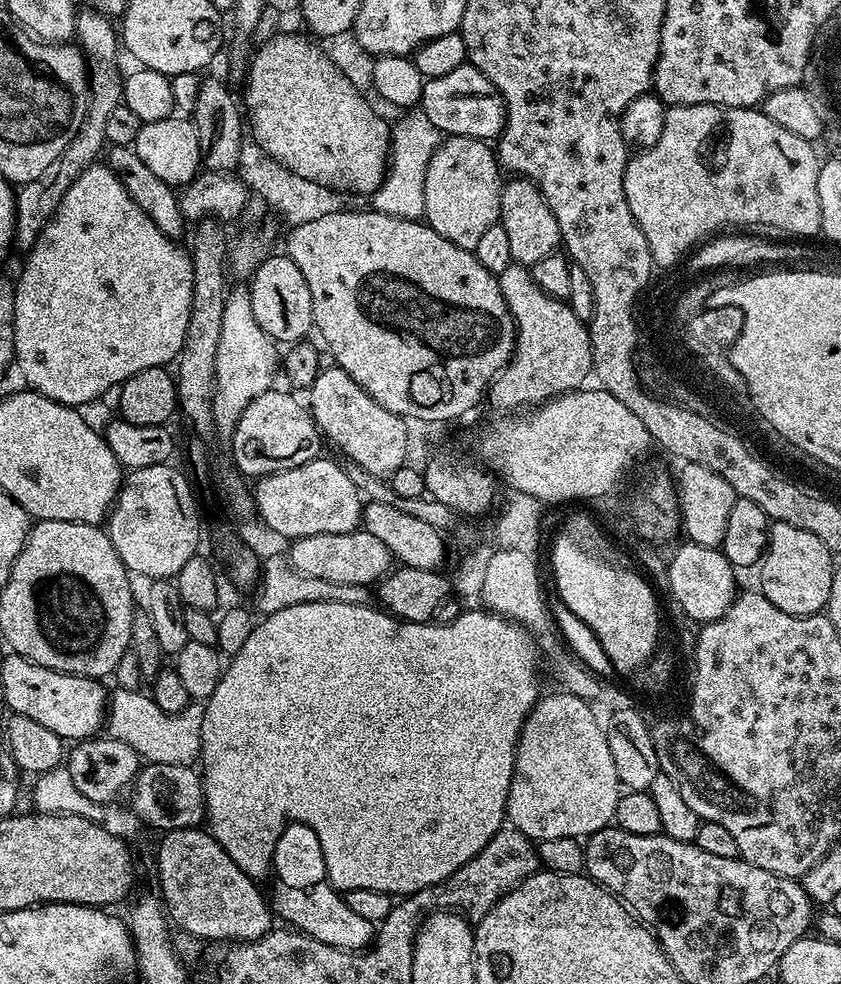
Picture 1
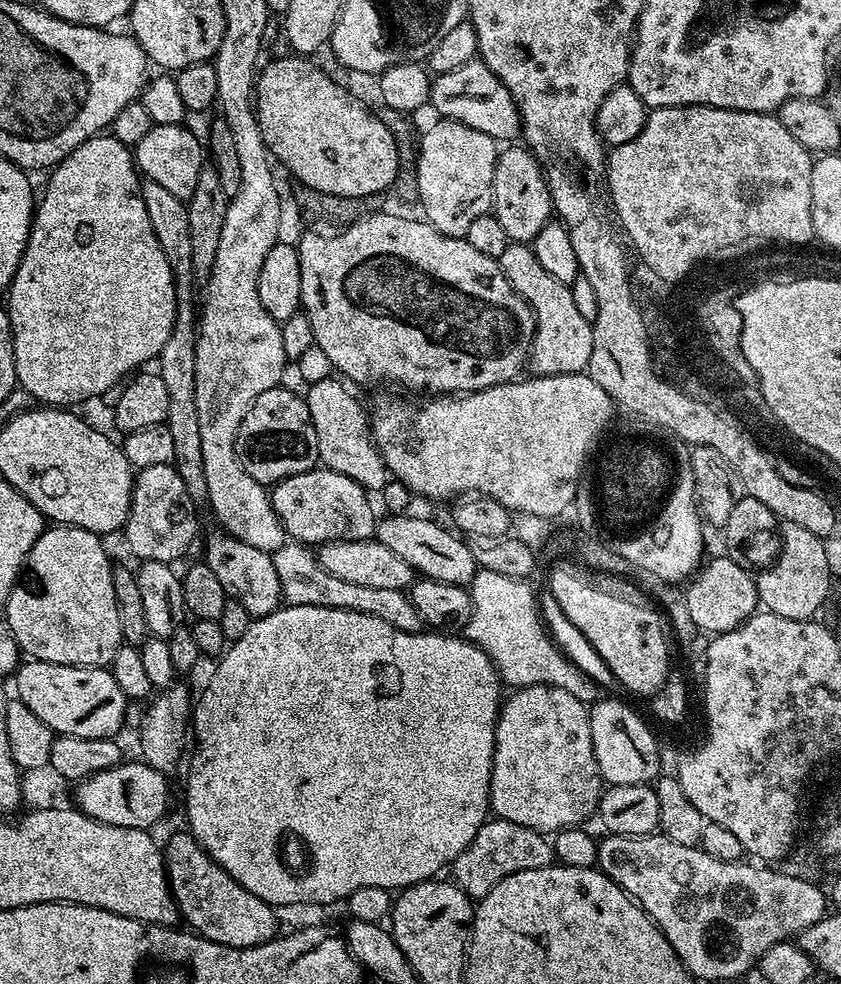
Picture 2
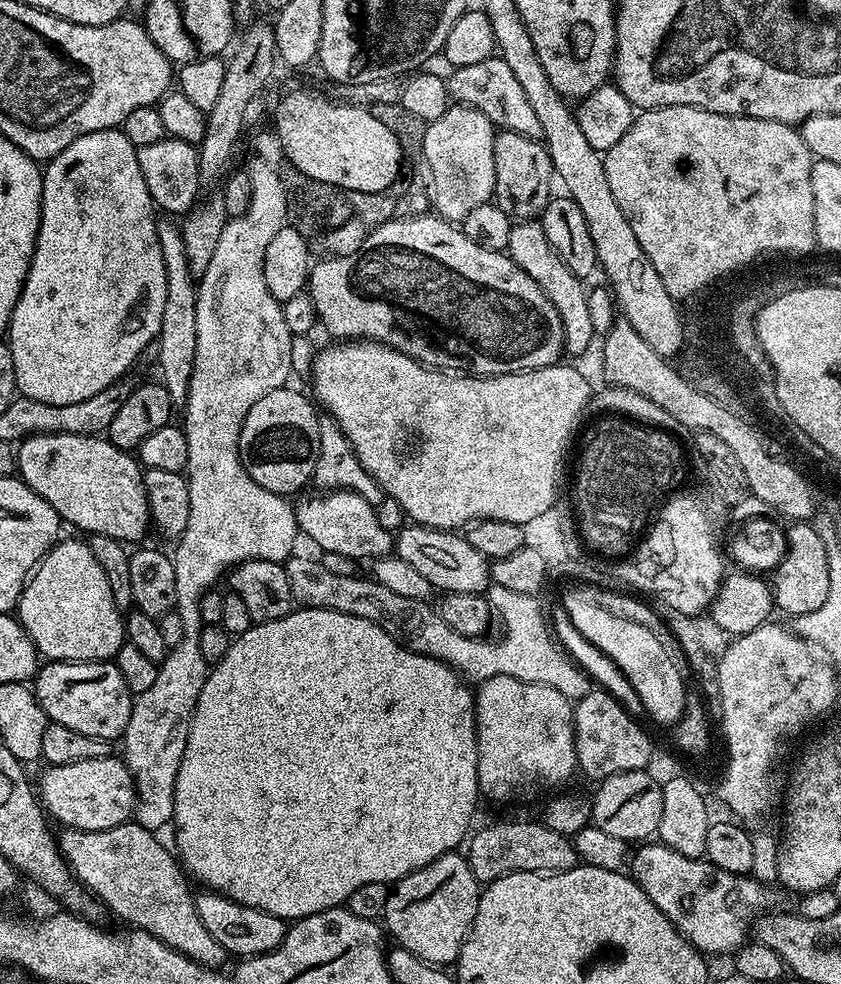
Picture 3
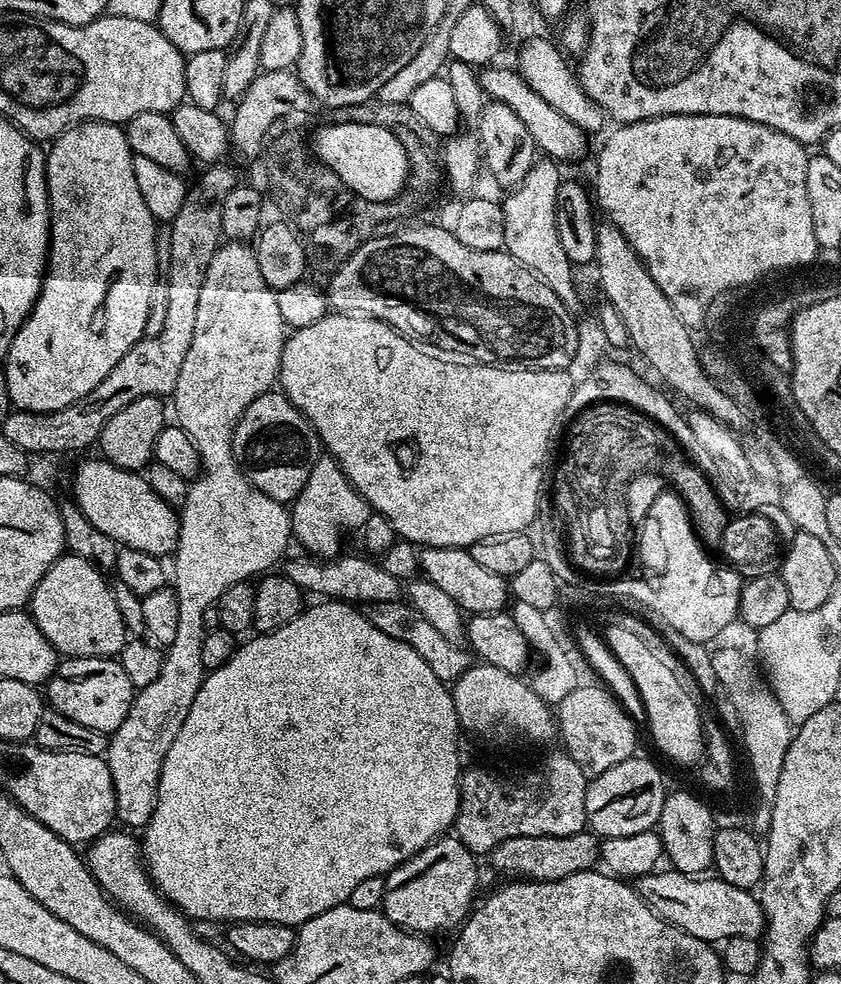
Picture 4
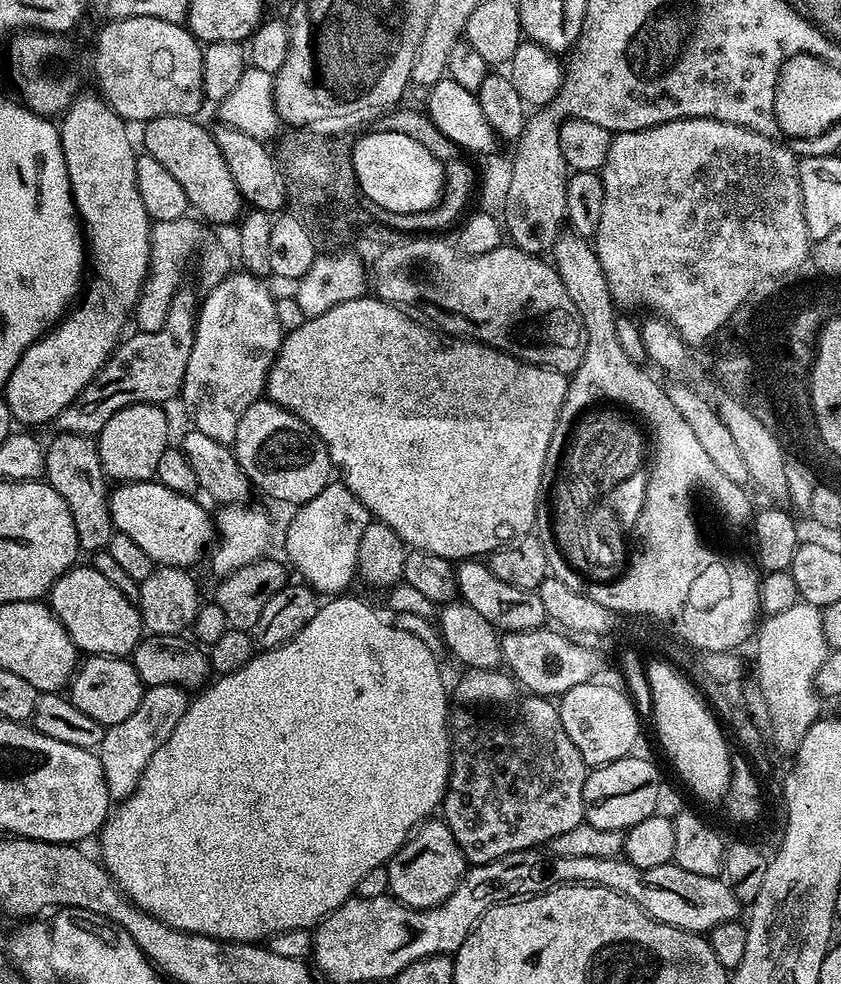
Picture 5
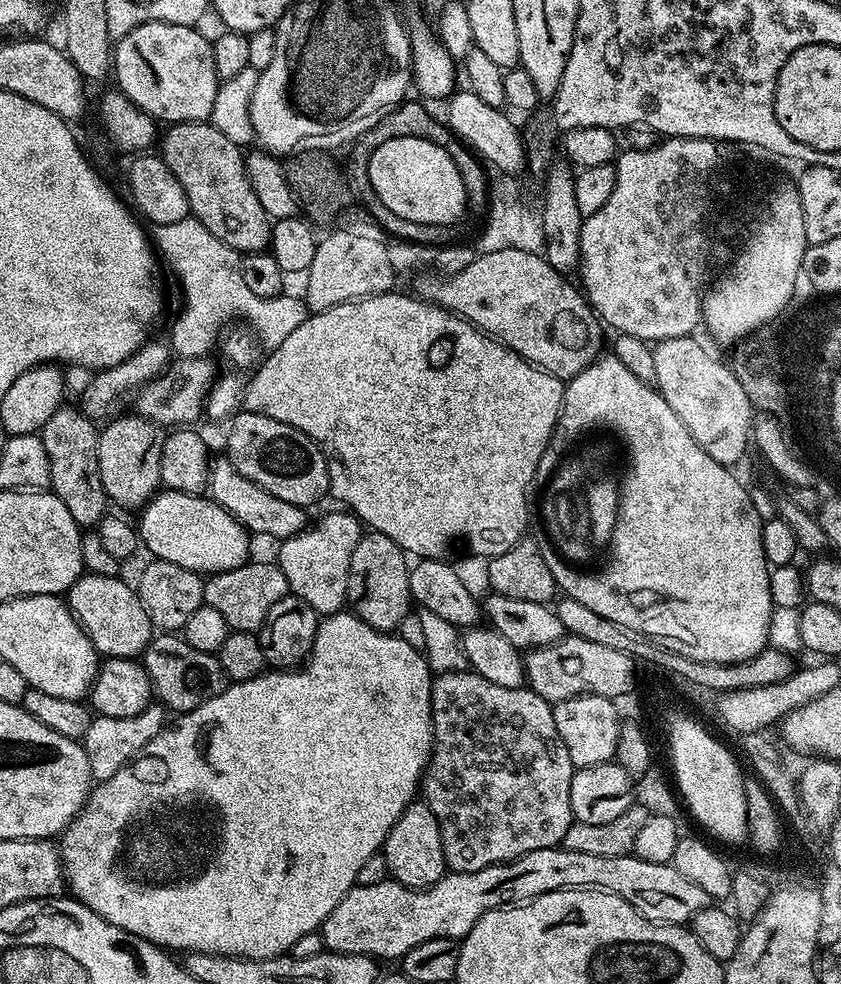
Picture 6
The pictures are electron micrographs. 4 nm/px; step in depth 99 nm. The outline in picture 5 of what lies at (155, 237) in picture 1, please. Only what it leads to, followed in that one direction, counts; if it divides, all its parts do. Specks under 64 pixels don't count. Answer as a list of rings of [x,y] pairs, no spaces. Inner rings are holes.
[[[99,95],[79,96],[69,103],[58,127],[60,149],[64,155],[72,191],[72,206],[76,209],[76,215],[82,225],[86,256],[90,261],[90,272],[93,272],[93,276],[87,277],[86,287],[70,314],[65,315],[55,327],[45,332],[24,351],[2,389],[2,399],[8,404],[13,421],[20,423],[21,420],[24,424],[55,421],[56,416],[62,414],[62,410],[66,410],[66,406],[70,406],[70,402],[74,402],[81,390],[100,373],[101,366],[108,361],[112,351],[125,335],[124,327],[130,324],[130,317],[133,315],[143,282],[148,276],[148,264],[151,261],[152,224],[146,214],[146,206],[142,206],[142,194],[138,194],[138,152],[137,149],[132,149],[132,140],[128,137],[129,125]]]

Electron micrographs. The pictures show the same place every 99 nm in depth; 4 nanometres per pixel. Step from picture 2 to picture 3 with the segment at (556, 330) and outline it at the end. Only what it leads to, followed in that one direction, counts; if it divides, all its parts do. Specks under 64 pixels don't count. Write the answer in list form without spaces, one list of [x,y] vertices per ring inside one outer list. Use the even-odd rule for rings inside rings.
[[[535,219],[513,223],[506,254],[522,271],[530,274],[530,278],[534,278],[534,282],[538,282],[538,286],[546,294],[546,298],[550,298],[554,310],[558,310],[558,314],[562,318],[564,347],[567,355],[575,358],[582,354],[594,338],[590,326],[590,310],[586,307],[588,293],[585,281],[573,274],[570,266],[566,266],[566,262],[562,262],[562,258],[558,258],[558,254],[550,246],[542,226]]]

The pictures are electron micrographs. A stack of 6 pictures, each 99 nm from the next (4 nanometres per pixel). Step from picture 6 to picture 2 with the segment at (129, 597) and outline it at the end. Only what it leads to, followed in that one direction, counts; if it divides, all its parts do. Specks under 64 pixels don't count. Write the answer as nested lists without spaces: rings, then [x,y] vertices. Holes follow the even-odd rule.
[[[48,526],[34,542],[26,561],[26,571],[10,590],[2,616],[25,657],[45,660],[62,666],[103,668],[111,665],[122,643],[122,626],[118,626],[118,598],[114,598],[114,561],[108,557],[97,533],[71,526]]]

